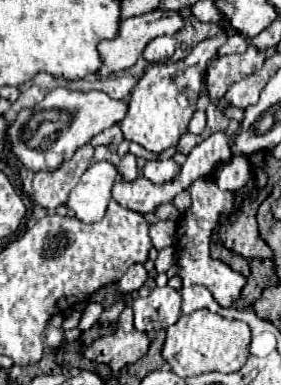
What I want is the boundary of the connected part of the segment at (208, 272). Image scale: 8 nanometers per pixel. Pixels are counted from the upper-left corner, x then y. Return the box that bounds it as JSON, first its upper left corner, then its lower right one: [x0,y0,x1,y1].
[176,178,246,308]

